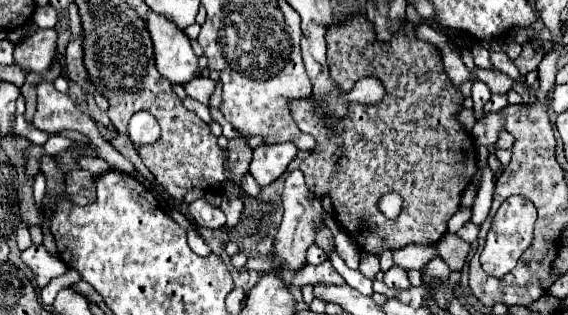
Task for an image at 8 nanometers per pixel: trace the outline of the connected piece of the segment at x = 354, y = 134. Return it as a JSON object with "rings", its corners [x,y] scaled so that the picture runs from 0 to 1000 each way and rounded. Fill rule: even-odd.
{"rings":[[[616,51],[574,95],[574,184],[581,248],[595,279],[616,292],[627,254],[655,241],[676,267],[680,298],[662,330],[620,324],[602,381],[585,381],[585,368],[567,368],[556,356],[553,305],[514,317],[511,349],[521,400],[556,438],[556,470],[528,521],[539,590],[560,622],[581,622],[588,648],[588,692],[599,724],[613,737],[613,749],[644,806],[669,813],[676,794],[701,794],[718,775],[775,768],[785,737],[785,705],[810,660],[813,610],[824,597],[842,540],[842,489],[831,432],[806,387],[817,305],[782,229],[771,152],[732,121],[729,76],[708,70],[687,127],[669,133],[662,127],[658,76],[644,51]],[[680,610],[701,610],[711,635],[708,673],[697,698],[676,692],[662,654],[665,629]]]}

